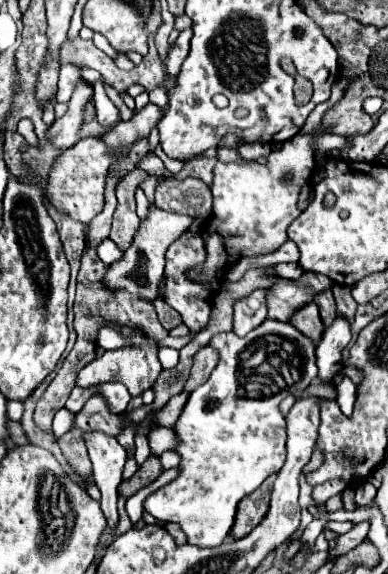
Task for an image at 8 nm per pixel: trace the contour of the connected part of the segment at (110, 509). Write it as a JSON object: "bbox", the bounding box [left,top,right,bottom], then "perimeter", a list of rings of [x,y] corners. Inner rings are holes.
{"bbox":[86,434,126,554],"perimeter":[[[86,434],[86,446],[90,452],[92,468],[94,468],[94,482],[102,492],[102,512],[108,518],[108,528],[100,536],[100,542],[96,546],[96,554],[104,554],[104,548],[112,542],[112,528],[118,522],[118,484],[122,482],[122,470],[126,464],[126,450],[120,446],[120,442],[106,434]]]}

